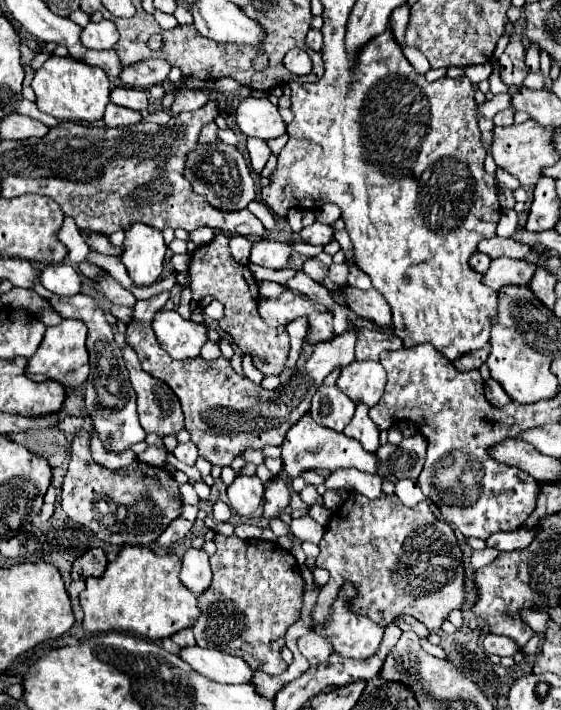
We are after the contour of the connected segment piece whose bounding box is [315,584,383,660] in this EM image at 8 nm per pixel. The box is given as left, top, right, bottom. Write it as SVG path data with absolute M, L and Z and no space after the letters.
M345 584L343 590L339 592L339 598L333 604L329 624L325 628L315 628L315 632L329 638L337 654L355 660L365 660L377 652L383 628L369 620L367 616L357 616L347 608L349 606L347 602L353 596L355 596L353 586Z

